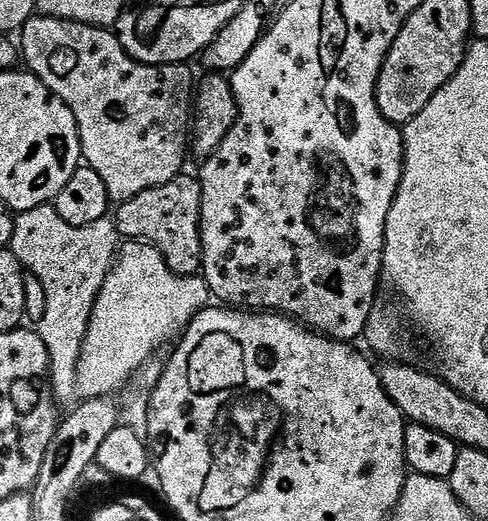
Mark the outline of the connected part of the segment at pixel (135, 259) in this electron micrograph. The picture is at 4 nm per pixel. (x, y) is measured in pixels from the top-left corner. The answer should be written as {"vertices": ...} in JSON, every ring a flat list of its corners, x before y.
{"vertices":[[125,241,95,301,83,340,77,368,77,393,85,399,110,398,135,377,146,361,153,359,155,352,168,340,173,340,187,327,189,321,204,311,212,295,201,275,174,274,162,254,152,244,144,241]]}

